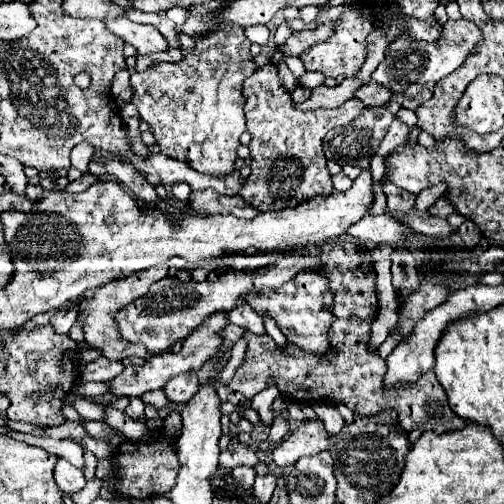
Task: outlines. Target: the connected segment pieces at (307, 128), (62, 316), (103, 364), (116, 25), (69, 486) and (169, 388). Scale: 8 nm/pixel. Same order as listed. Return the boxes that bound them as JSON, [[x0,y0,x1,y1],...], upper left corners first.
[[240,64,364,212],[50,304,80,334],[80,358,124,382],[104,16,170,54],[54,460,86,496],[164,372,200,402]]

